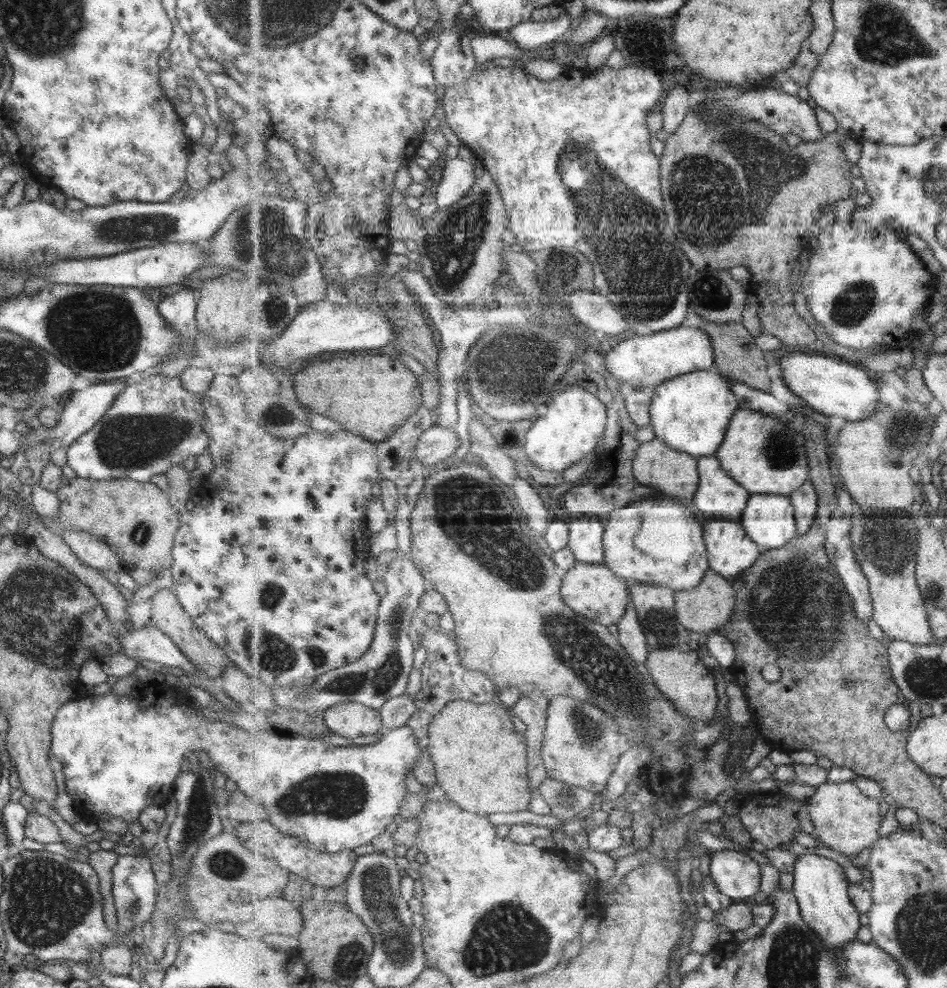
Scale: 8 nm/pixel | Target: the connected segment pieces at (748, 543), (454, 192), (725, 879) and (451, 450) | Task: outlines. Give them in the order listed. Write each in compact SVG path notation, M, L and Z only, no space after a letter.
M708 519L704 524L704 539L709 550L709 567L725 578L751 568L764 551L745 532L741 522Z
M463 158L447 159L442 179L436 188L435 202L439 208L457 204L475 186L477 175L474 164Z
M722 850L711 853L710 875L717 888L735 902L744 902L759 894L762 883L762 866L745 850Z
M434 425L429 428L415 447L416 462L427 467L435 464L451 464L459 450L461 440L454 429Z

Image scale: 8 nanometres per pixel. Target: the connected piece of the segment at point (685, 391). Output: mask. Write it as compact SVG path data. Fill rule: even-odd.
M718 370L693 371L658 384L652 391L650 414L656 439L701 458L716 455L725 443L733 416L741 410L731 379Z

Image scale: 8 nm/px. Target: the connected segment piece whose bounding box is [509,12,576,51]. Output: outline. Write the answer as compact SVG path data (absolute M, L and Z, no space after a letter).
M566 12L552 21L529 21L512 26L509 30L512 39L523 49L533 51L535 48L541 48L549 42L561 38L567 28L574 27L575 21L570 19Z

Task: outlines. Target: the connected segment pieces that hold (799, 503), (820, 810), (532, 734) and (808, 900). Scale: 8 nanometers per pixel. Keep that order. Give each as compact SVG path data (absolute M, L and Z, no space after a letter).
M812 482L803 484L793 492L791 499L795 508L798 536L803 536L811 530L818 511L818 495Z
M827 781L818 786L817 792L809 800L808 808L816 836L841 855L857 855L879 838L884 806L880 801L863 794L853 782Z
M542 690L534 691L530 696L522 697L510 709L525 725L524 735L528 741L528 769L531 788L538 796L540 784L548 777L542 746L548 721L550 701L543 695Z
M814 851L800 855L793 872L793 893L801 908L801 915L809 927L821 937L824 948L829 951L841 951L849 946L861 928L857 908L849 896L850 882L845 876L845 870L837 862L818 856Z

